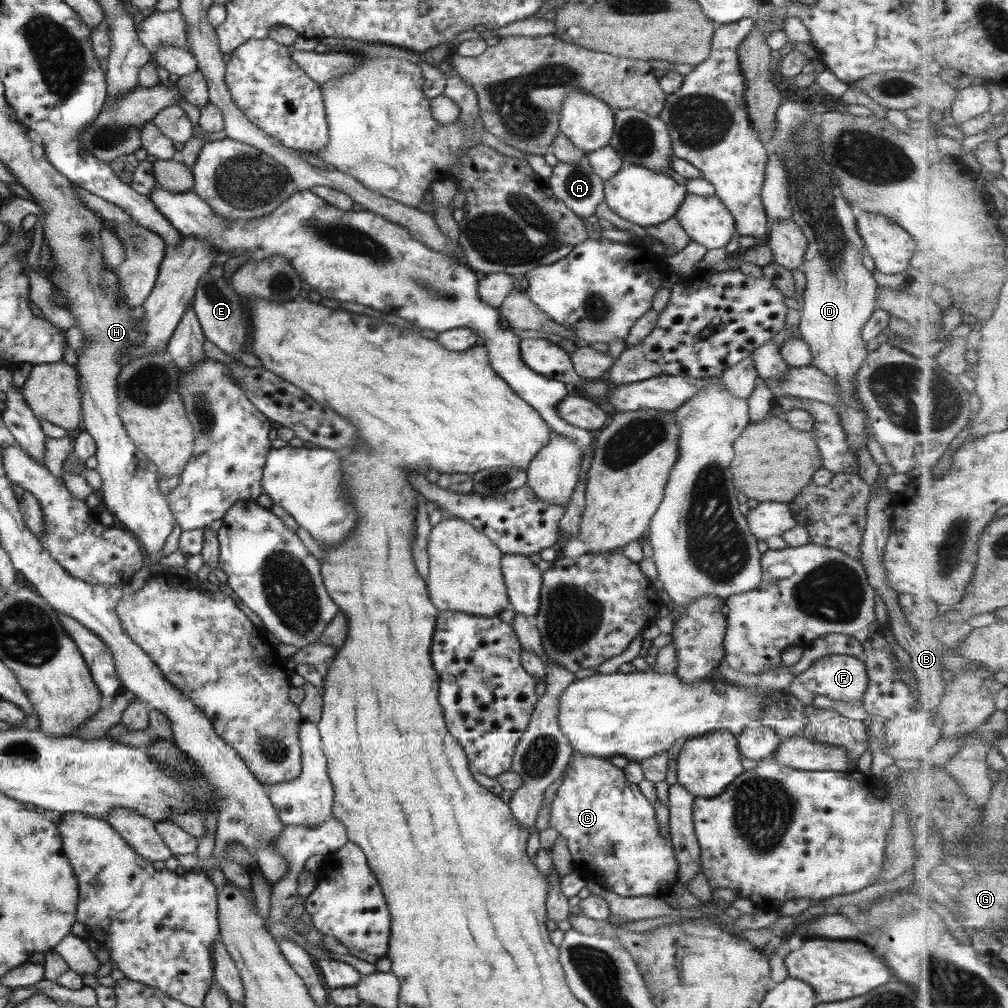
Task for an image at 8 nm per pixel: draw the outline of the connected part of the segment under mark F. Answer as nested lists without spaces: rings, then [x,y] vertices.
[[[833,654],[818,658],[809,665],[801,674],[794,676],[786,689],[803,705],[811,705],[813,696],[821,694],[833,702],[848,702],[853,704],[862,700],[868,685],[866,668],[863,659],[845,654]]]

